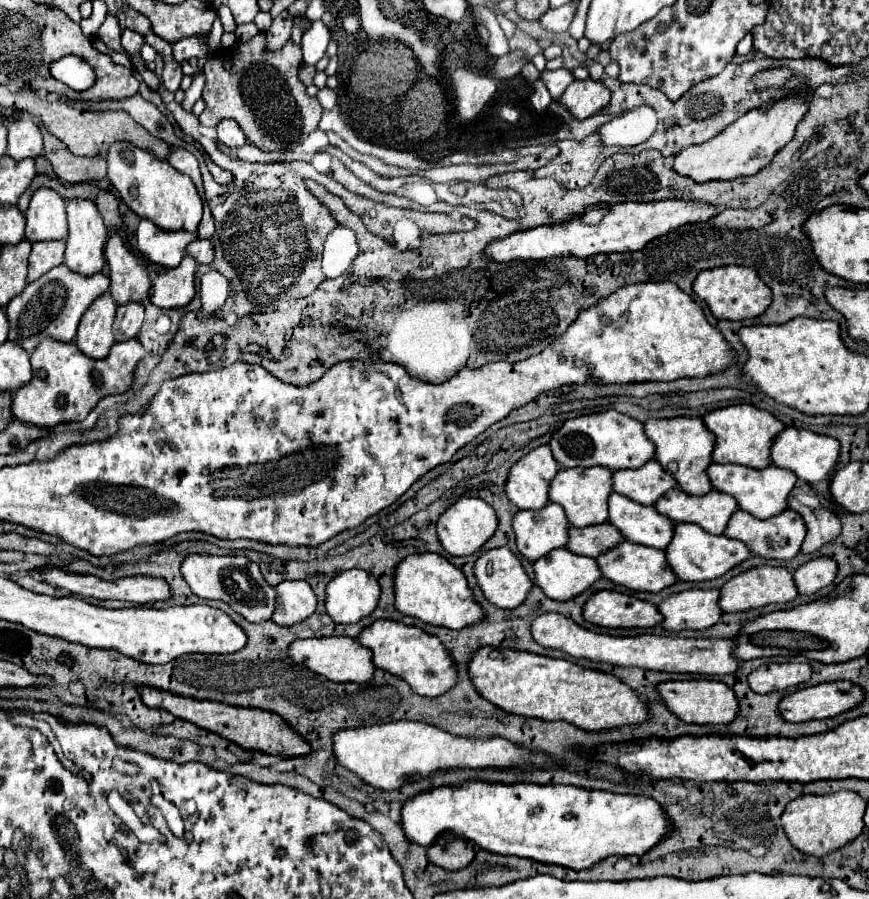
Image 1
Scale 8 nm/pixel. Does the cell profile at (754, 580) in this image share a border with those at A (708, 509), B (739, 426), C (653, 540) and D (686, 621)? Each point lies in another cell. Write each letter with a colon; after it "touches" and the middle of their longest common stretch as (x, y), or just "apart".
A: apart
B: apart
C: apart
D: touches (718, 602)

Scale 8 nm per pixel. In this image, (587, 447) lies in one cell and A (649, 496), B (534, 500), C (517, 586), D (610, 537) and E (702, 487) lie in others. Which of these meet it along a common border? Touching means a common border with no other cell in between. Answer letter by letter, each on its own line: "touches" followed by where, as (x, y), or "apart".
A: touches (634, 467)
B: touches (554, 455)
C: apart
D: apart
E: touches (650, 440)

